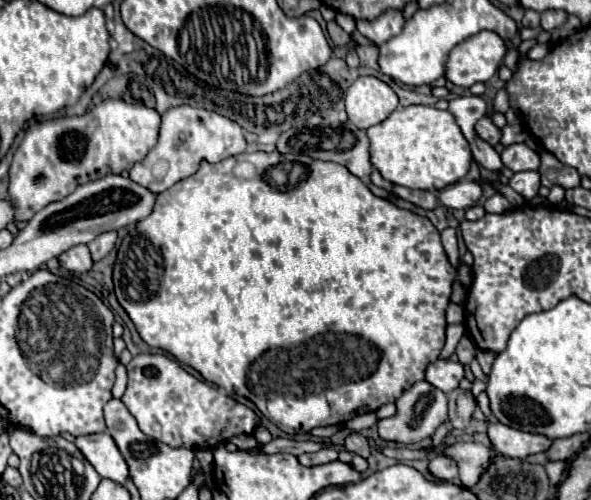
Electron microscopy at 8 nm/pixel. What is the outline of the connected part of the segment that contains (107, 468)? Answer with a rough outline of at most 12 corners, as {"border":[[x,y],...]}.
{"border":[[107,432],[77,436],[87,462],[117,484],[127,464]]}

